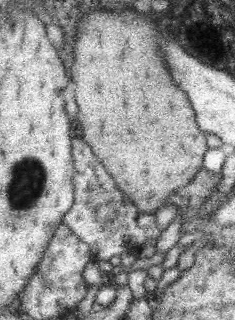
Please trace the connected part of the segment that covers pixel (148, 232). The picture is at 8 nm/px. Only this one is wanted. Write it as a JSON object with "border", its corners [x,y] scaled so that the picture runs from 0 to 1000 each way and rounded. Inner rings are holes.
{"border":[[[319,413],[311,447],[315,503],[323,513],[323,544],[315,572],[323,575],[323,634],[272,675],[272,697],[311,716],[370,763],[387,766],[391,788],[409,813],[451,813],[481,800],[515,800],[532,788],[583,788],[630,750],[668,747],[685,738],[685,716],[668,706],[668,688],[651,669],[604,666],[566,634],[532,634],[519,619],[528,600],[502,584],[494,563],[472,556],[430,513],[430,500],[404,488],[391,456],[345,428],[345,413]]]}

